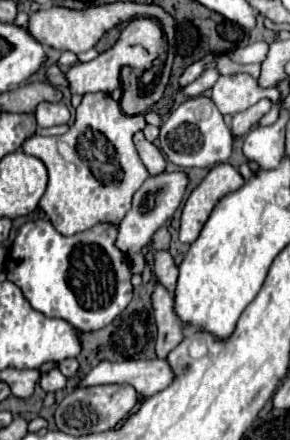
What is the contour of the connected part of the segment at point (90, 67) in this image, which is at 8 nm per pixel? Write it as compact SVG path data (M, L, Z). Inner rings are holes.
M136 18L130 20L128 26L122 30L118 42L106 50L104 54L100 54L96 60L86 62L86 64L74 64L68 72L66 72L66 80L68 80L68 88L72 94L84 96L88 92L112 92L118 82L120 82L120 68L130 64L134 68L146 70L150 68L152 60L158 56L158 40L162 36L162 30L158 26L156 20L152 18Z

